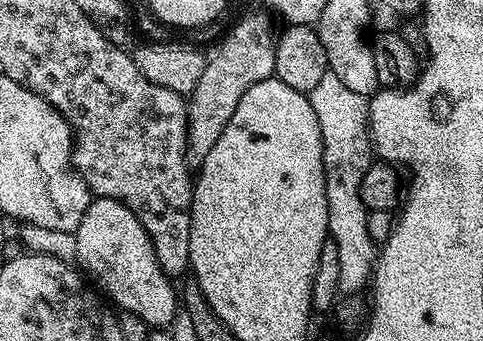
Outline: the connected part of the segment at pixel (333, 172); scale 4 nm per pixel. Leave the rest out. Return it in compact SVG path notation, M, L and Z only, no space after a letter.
M330 69L309 93L313 113L317 113L317 125L321 129L323 142L323 168L325 169L325 189L328 236L337 245L340 276L339 292L342 296L362 292L370 282L378 258L376 240L367 232L367 207L361 199L361 177L373 162L371 133L367 130L368 96L349 89Z

